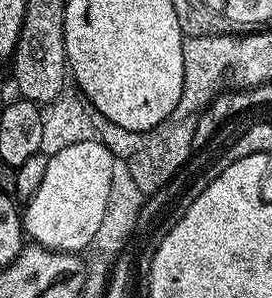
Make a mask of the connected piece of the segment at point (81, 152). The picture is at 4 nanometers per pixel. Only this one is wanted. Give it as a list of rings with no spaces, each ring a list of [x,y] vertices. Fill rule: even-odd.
[[[91,140],[68,144],[68,148],[60,148],[50,155],[48,172],[44,172],[44,180],[40,188],[25,203],[22,214],[24,234],[27,239],[49,250],[62,250],[66,254],[82,252],[94,241],[100,220],[103,219],[104,208],[107,207],[108,190],[111,187],[113,162],[116,154],[102,142]]]

